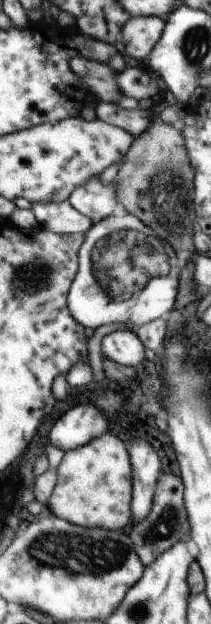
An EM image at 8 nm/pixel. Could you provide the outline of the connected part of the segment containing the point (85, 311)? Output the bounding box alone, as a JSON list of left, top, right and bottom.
[67,214,188,332]

